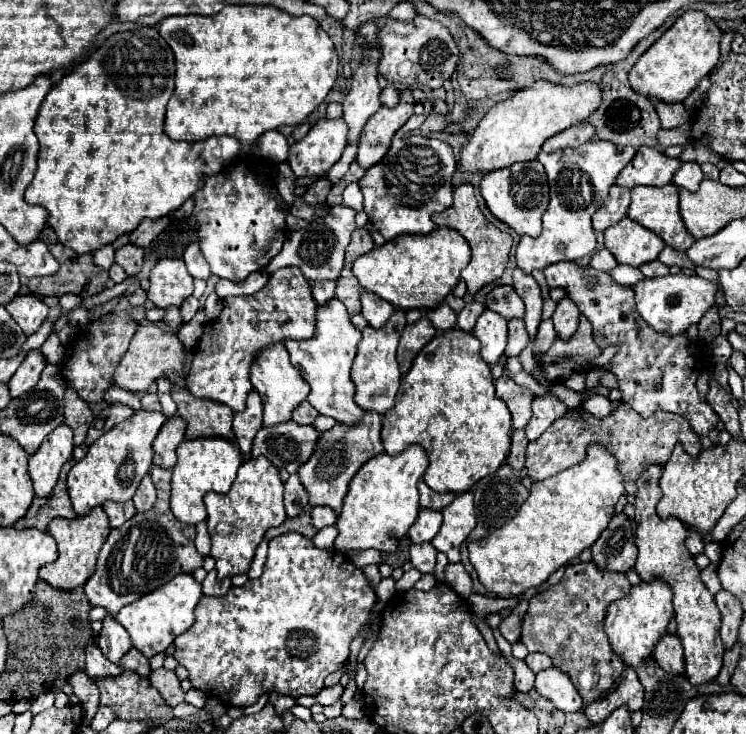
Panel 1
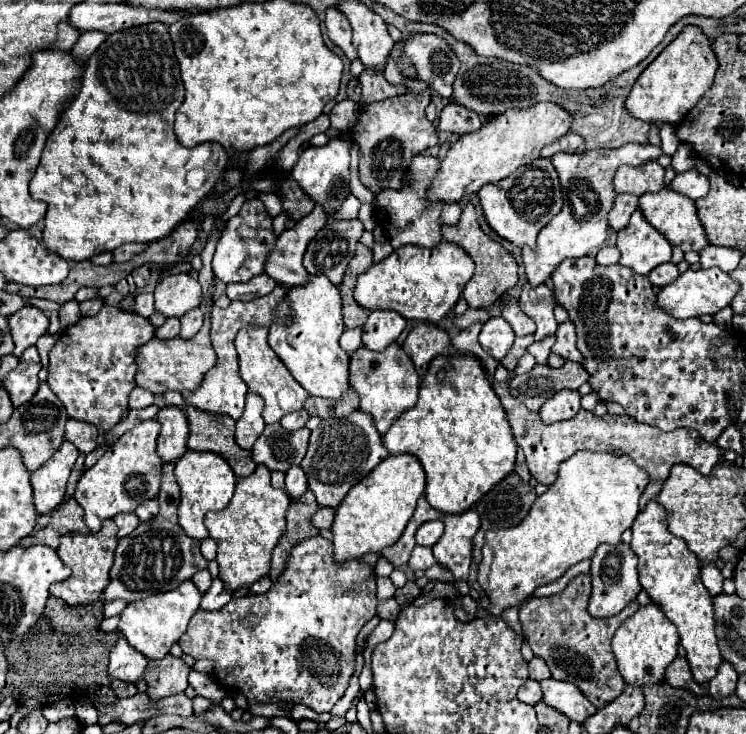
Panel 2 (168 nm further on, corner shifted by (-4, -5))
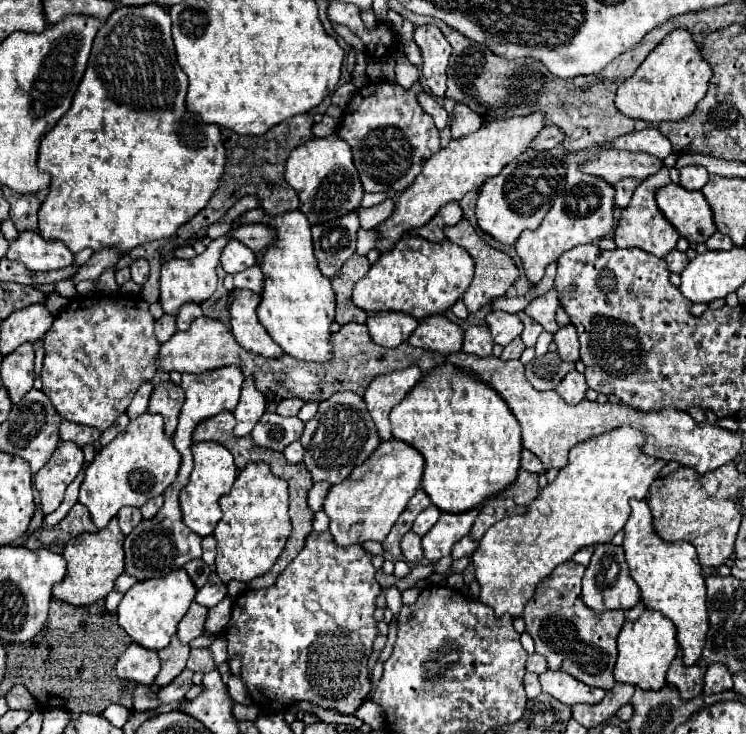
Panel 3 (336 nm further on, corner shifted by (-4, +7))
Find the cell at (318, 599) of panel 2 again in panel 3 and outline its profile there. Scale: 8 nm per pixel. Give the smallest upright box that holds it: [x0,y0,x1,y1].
[205,532,381,714]

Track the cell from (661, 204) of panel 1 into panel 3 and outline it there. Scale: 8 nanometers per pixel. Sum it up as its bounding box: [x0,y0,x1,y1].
[655,184,715,242]

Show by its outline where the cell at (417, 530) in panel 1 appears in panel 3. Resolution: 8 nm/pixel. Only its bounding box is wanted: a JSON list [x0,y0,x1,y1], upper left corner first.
[413,506,441,536]

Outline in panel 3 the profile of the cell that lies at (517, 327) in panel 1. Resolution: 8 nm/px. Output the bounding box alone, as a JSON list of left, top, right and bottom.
[501,338,525,360]

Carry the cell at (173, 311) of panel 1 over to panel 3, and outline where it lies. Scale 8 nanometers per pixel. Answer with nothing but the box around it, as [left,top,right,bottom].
[155,314,175,342]

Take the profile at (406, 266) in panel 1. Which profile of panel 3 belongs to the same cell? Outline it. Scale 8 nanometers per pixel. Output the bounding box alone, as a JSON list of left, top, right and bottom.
[353,236,475,320]

